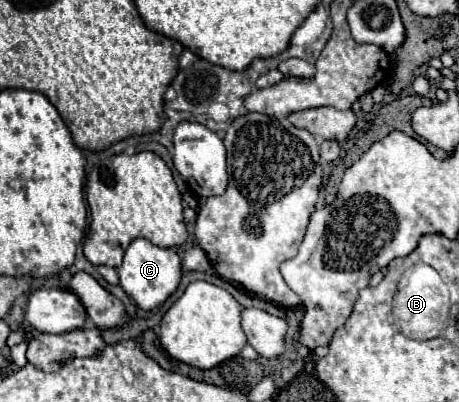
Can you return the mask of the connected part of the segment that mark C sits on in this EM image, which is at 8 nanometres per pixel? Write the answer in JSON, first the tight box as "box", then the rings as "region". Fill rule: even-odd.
{"box":[117,239,181,311],"region":[[[135,239],[125,251],[121,267],[117,269],[123,291],[145,311],[151,311],[173,295],[181,281],[181,259],[175,249],[163,249],[147,239]]]}

